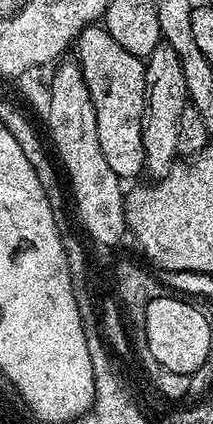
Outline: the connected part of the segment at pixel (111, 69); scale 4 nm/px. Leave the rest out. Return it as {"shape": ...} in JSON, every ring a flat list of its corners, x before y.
{"shape":[[93,24,76,37,75,61,82,68,86,88,94,100,94,112,98,120,98,139,102,155,121,180,143,175,144,148,142,146,142,116,144,115,144,62,138,56,130,56,103,25]]}

